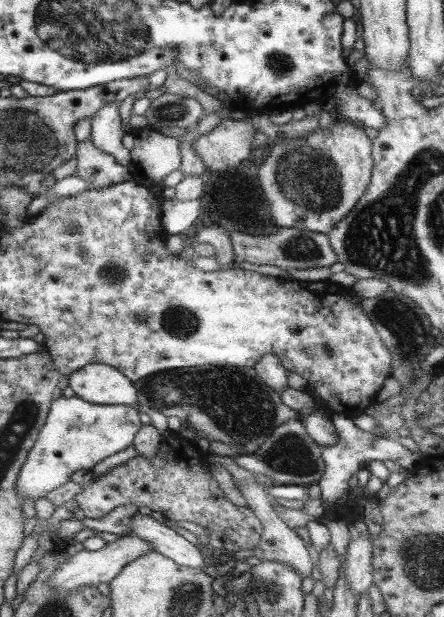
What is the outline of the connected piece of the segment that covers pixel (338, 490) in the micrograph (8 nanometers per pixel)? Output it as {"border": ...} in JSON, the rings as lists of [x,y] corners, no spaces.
{"border":[[[337,415],[335,416],[333,426],[339,438],[332,446],[321,447],[321,459],[326,466],[326,473],[321,483],[323,491],[320,493],[319,497],[321,502],[328,505],[330,508],[332,506],[338,507],[348,502],[347,496],[350,490],[346,482],[348,482],[348,478],[350,478],[352,474],[355,474],[359,470],[364,460],[378,460],[378,462],[393,460],[407,472],[411,472],[422,457],[419,451],[414,452],[414,450],[411,451],[402,447],[394,437],[386,439],[378,438],[373,436],[373,434],[358,430],[350,418]]]}

